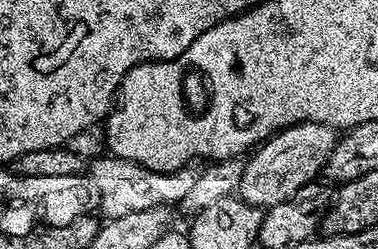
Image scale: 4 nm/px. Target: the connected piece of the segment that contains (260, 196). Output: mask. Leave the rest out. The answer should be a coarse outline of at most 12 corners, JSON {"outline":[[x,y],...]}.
{"outline":[[300,122],[245,161],[239,201],[295,198],[323,171],[337,131]]}

